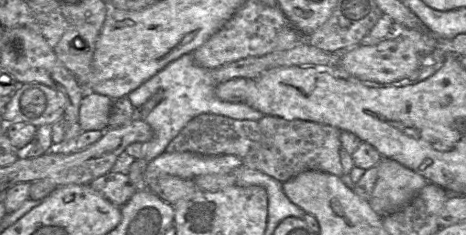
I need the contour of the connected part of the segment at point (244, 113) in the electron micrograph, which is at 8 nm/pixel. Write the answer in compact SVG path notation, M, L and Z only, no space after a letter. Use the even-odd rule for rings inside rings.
M188 53L170 62L150 79L130 92L127 97L135 108L140 108L158 91L163 91L161 101L148 113L144 121L153 130L153 138L143 143L143 159L148 163L162 154L167 145L180 133L186 124L203 113L223 115L237 120L258 121L264 114L245 103L230 103L218 99L214 90L217 82L212 78L211 69L195 64L193 54Z

